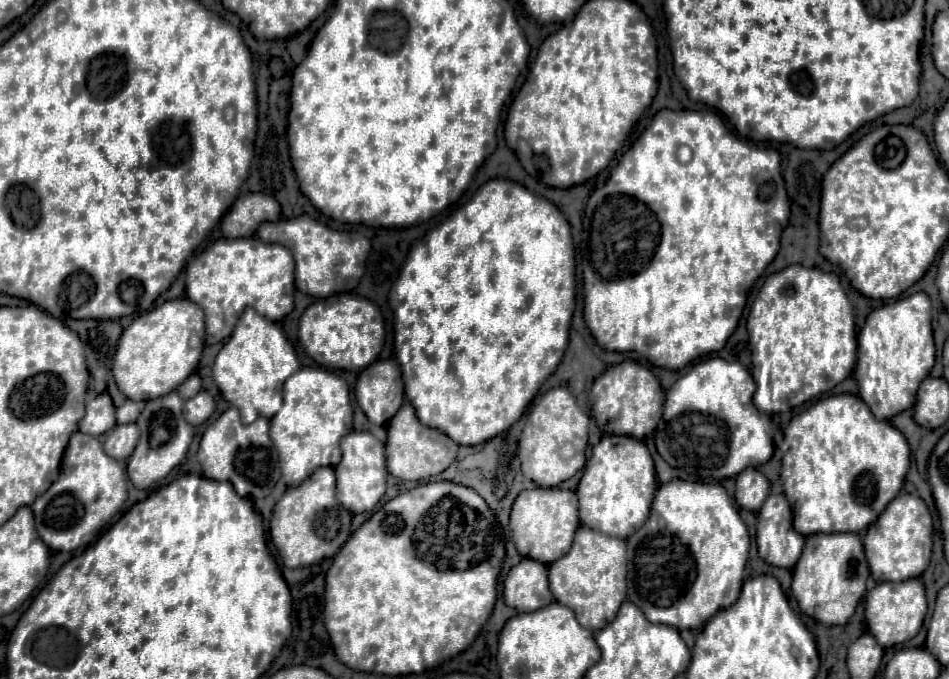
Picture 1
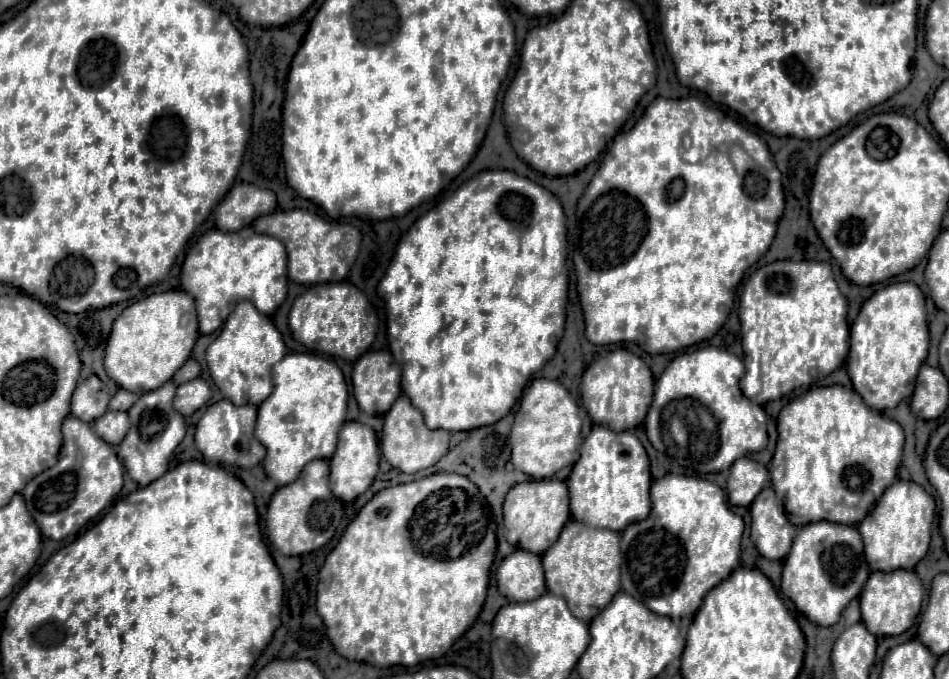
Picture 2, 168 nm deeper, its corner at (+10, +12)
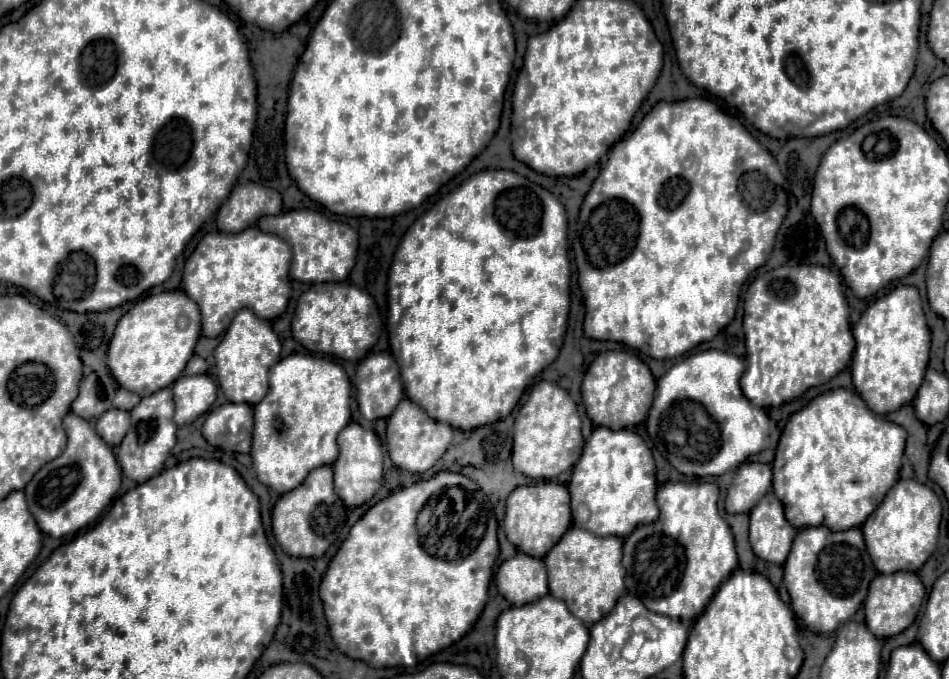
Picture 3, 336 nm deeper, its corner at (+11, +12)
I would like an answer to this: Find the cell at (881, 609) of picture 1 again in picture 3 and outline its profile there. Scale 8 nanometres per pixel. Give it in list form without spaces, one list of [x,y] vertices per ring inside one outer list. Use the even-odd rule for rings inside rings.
[[[894,572],[894,574],[878,574],[868,588],[868,596],[864,600],[866,626],[876,638],[890,638],[904,632],[914,620],[924,600],[924,586],[914,572]]]

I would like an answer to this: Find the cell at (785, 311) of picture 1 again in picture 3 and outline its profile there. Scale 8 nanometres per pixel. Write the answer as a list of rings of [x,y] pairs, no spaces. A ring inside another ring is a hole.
[[[800,264],[780,266],[758,276],[744,296],[746,372],[740,378],[744,396],[760,408],[780,406],[804,394],[808,388],[832,380],[844,370],[854,352],[854,338],[848,322],[848,302],[840,290],[840,278],[826,266]]]

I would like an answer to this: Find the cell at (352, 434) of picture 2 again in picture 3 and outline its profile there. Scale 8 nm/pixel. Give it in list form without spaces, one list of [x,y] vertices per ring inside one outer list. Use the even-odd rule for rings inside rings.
[[[350,422],[338,436],[340,460],[332,464],[334,470],[334,490],[348,508],[356,508],[368,502],[382,484],[382,446],[374,430],[362,428],[358,422]]]

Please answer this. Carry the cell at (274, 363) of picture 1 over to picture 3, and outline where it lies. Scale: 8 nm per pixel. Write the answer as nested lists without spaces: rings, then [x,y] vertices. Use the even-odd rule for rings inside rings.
[[[242,308],[230,322],[222,342],[214,350],[216,378],[230,402],[258,404],[268,392],[268,370],[280,360],[280,338],[268,320],[258,318],[250,308]]]

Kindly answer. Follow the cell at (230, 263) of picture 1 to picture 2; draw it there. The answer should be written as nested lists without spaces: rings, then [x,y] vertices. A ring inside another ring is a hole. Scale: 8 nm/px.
[[[243,228],[239,232],[209,230],[187,252],[187,258],[181,268],[181,288],[195,300],[201,334],[213,334],[217,328],[221,328],[239,300],[251,300],[261,314],[271,316],[287,296],[287,250],[283,248],[281,240],[259,234],[253,228]]]

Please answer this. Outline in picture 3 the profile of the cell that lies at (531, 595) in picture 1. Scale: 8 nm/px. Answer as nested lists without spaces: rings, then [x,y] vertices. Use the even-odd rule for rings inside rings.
[[[518,552],[500,564],[496,572],[496,586],[510,604],[528,604],[540,600],[548,594],[544,562]]]

